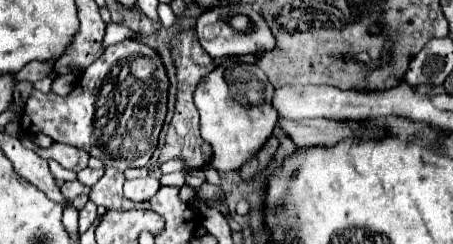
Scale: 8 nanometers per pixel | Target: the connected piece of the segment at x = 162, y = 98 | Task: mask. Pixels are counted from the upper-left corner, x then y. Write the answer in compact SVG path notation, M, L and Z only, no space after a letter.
M126 39L106 47L66 97L34 89L24 105L20 125L28 135L46 133L58 143L76 145L98 157L104 167L118 171L144 167L158 145L168 111L168 89L170 79L158 51L136 39Z

